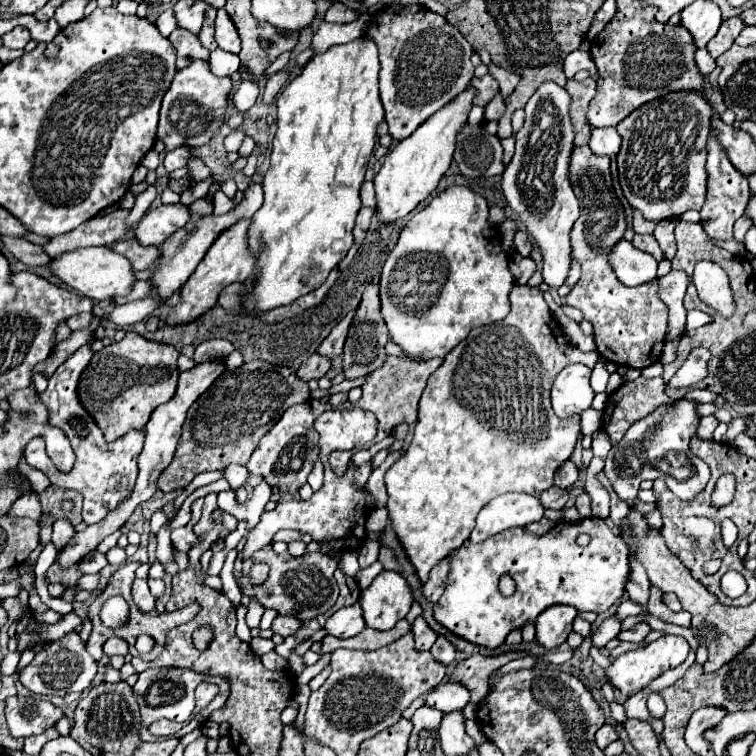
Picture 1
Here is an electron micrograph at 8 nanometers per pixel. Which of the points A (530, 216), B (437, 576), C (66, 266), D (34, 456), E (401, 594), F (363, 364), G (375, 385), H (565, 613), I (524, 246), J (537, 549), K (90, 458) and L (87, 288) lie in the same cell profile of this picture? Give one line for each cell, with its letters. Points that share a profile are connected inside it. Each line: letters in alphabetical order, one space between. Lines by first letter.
A
B
C L
D K
E
F
G
H
I
J

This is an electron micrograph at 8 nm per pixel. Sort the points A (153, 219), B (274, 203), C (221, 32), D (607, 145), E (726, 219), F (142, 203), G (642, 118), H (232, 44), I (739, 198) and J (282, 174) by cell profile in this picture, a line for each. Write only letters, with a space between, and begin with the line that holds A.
A
B J
C H
D
E I
F
G

